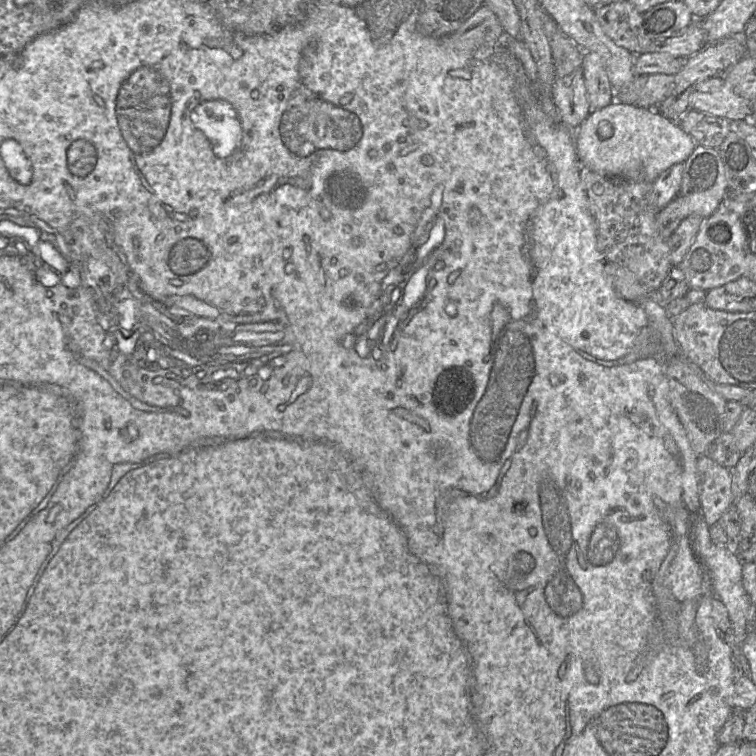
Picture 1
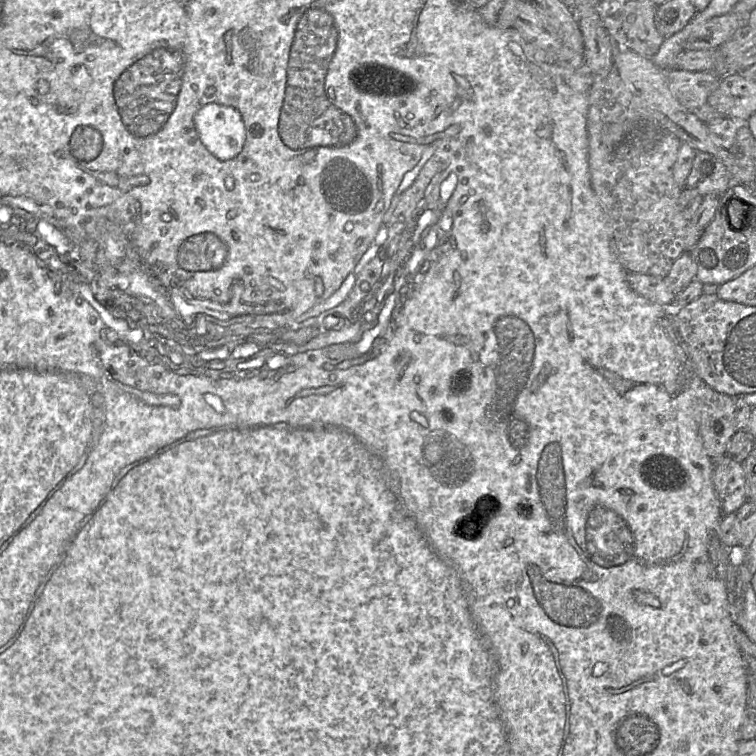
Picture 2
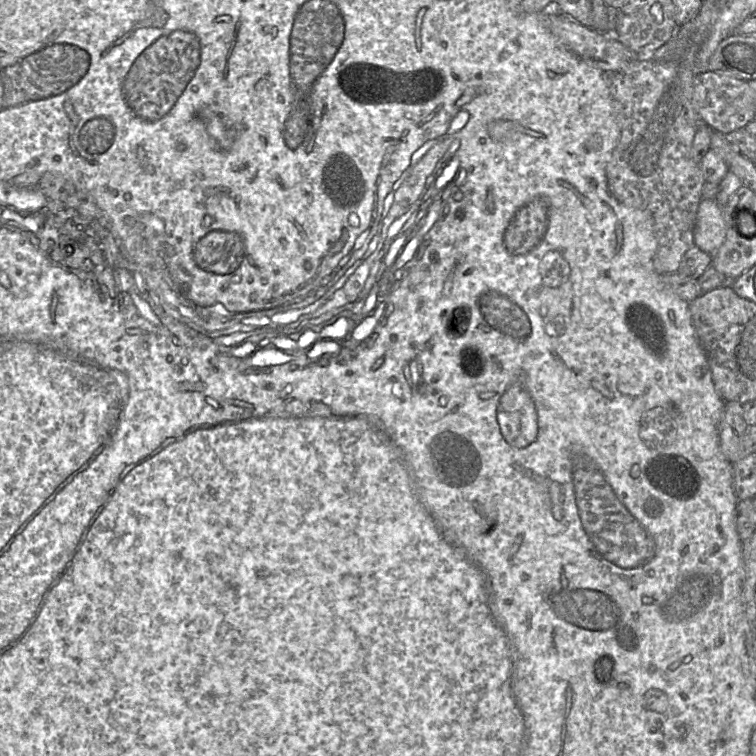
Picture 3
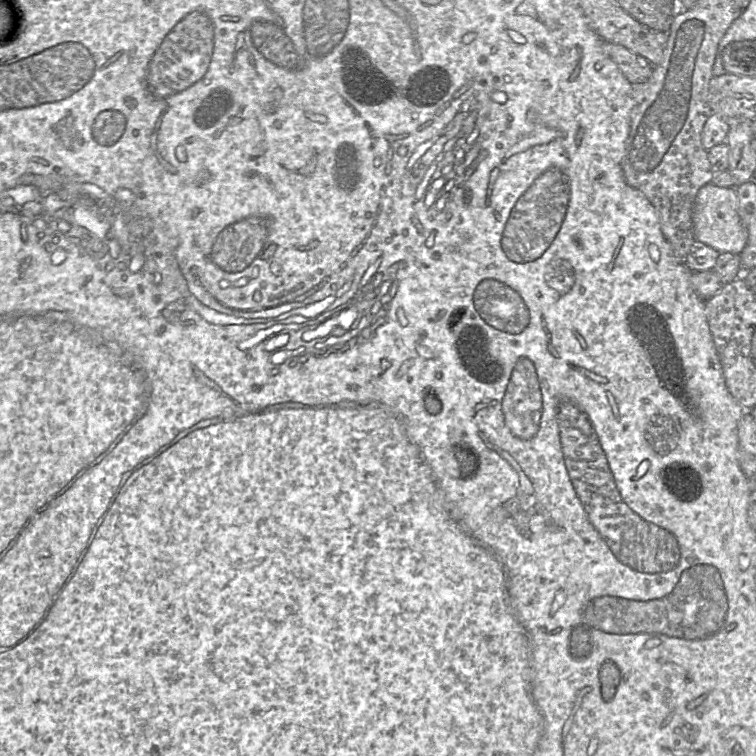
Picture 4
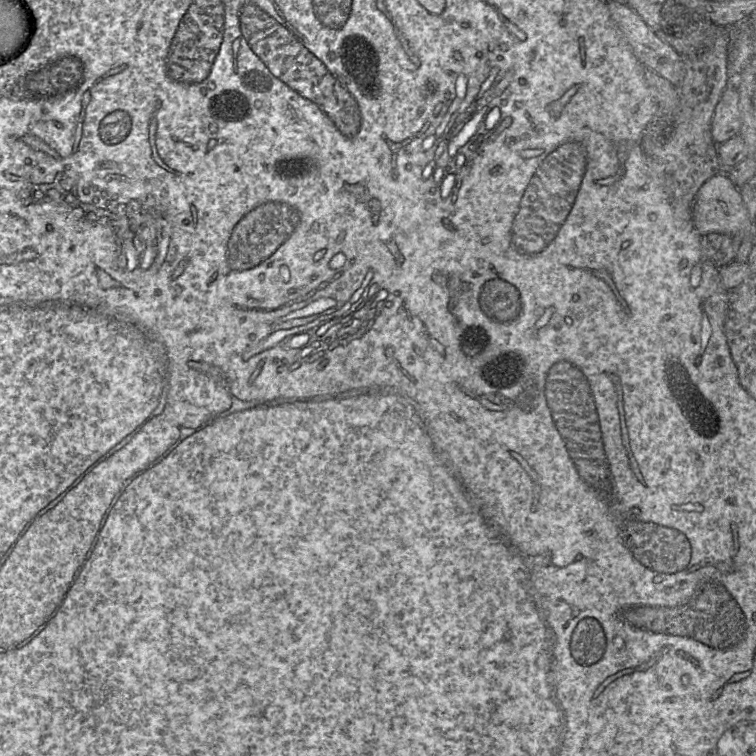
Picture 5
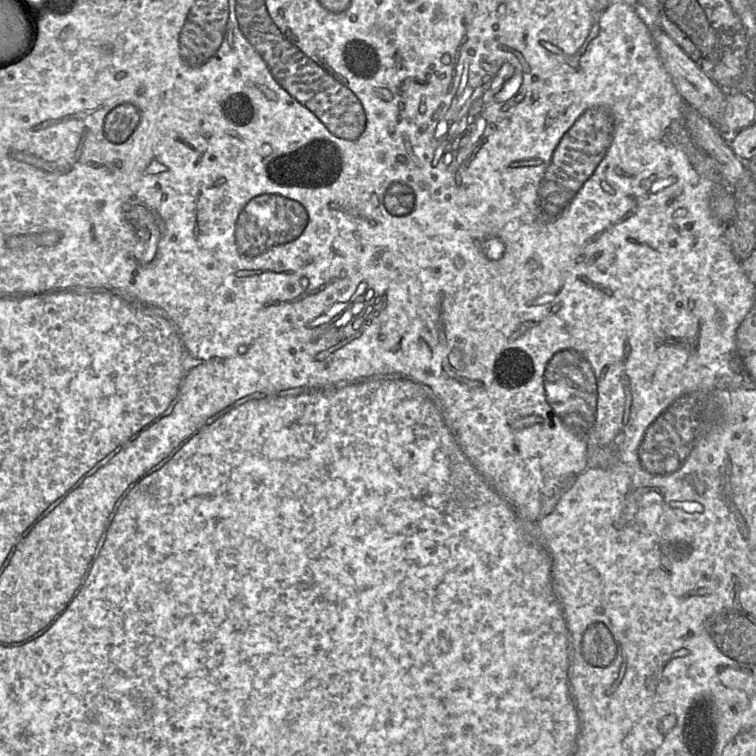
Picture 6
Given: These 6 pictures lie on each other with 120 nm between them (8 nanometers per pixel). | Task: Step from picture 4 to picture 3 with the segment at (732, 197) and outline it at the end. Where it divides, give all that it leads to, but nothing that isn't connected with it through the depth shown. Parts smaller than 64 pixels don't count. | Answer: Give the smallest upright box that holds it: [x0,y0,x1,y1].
[694,199,725,256]

